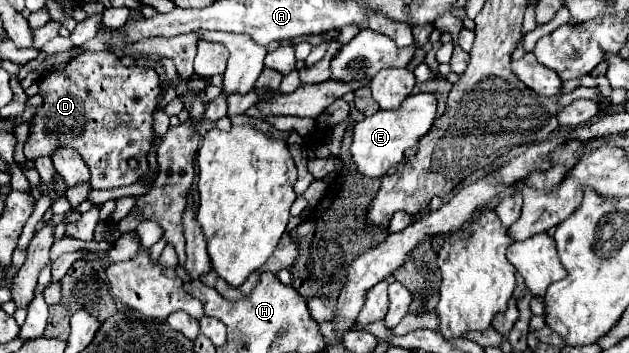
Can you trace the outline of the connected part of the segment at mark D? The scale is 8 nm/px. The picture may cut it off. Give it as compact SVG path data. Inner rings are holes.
M82 52L78 58L72 58L62 72L48 72L40 84L40 94L44 96L44 104L40 112L32 120L32 134L24 146L24 154L28 160L38 156L52 154L58 146L74 148L90 168L92 188L108 190L118 186L130 186L138 182L148 172L146 154L154 140L152 130L152 112L156 110L156 98L160 94L160 80L154 68L144 66L124 66L118 56L110 52ZM136 158L140 170L132 170L128 160Z

